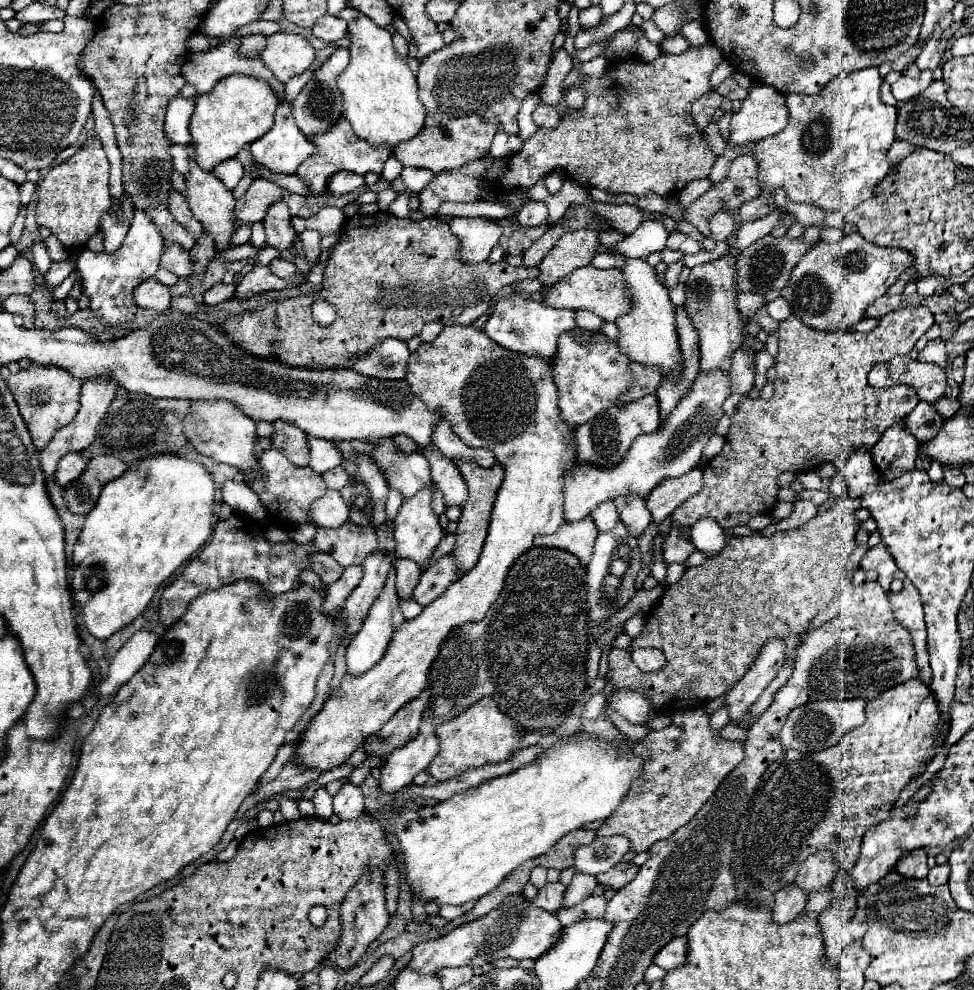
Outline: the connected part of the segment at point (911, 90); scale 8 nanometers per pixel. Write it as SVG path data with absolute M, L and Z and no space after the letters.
M926 70L920 74L920 78L912 80L908 76L900 76L898 82L892 84L892 96L898 100L898 102L904 102L904 100L910 100L914 96L918 96L928 84L932 82L932 72Z

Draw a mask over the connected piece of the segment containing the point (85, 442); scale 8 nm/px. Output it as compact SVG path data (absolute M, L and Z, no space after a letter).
M88 380L88 382L82 384L80 410L78 410L74 422L72 422L70 426L64 426L60 432L56 432L56 436L52 438L52 442L40 452L42 470L44 470L44 474L46 474L48 480L54 480L54 478L56 478L56 476L54 476L54 474L56 474L56 464L58 464L58 460L60 460L64 454L68 454L68 452L82 452L82 450L86 450L86 448L94 442L94 438L96 438L96 428L98 428L98 424L102 422L102 418L104 418L108 406L110 406L110 402L114 400L116 390L118 390L116 382L110 382L110 380L108 380L108 382Z

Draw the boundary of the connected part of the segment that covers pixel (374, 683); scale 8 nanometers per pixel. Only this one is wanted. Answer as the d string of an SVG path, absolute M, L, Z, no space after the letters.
M444 326L444 330L434 342L420 344L420 348L410 354L404 380L408 382L412 392L428 406L428 410L446 410L446 420L450 422L452 430L460 440L474 448L492 450L496 460L504 466L504 482L498 490L488 536L476 566L458 582L454 582L444 592L444 596L428 604L416 618L406 620L392 636L384 658L380 658L380 662L376 662L372 670L360 676L344 674L340 686L332 690L332 694L326 698L324 708L300 732L294 754L298 766L304 770L314 768L318 772L326 772L336 766L342 766L352 756L352 752L364 744L368 736L376 734L406 702L414 700L428 686L428 672L446 636L464 622L482 620L500 596L504 578L508 576L508 570L514 566L516 558L520 558L520 554L528 552L534 546L534 536L554 534L564 522L564 470L574 462L576 440L574 432L560 418L560 410L556 406L556 384L552 380L552 366L546 360L504 350L474 326Z

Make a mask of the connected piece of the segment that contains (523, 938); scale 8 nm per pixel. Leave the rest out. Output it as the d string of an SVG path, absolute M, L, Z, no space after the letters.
M510 896L502 902L500 908L492 910L490 914L458 926L442 938L414 946L412 960L408 962L408 966L420 974L434 974L446 966L478 968L498 958L534 960L546 954L554 944L558 944L560 936L562 936L562 924L554 914L540 910L534 902L526 900L524 896Z

